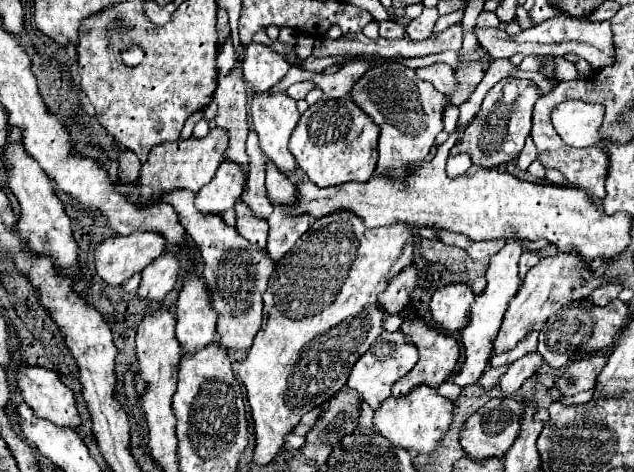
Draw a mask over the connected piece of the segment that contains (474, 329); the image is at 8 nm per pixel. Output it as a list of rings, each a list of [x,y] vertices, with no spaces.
[[[507,239],[507,245],[491,257],[491,263],[489,263],[489,269],[487,269],[487,287],[485,291],[475,299],[473,307],[471,307],[471,319],[467,323],[467,327],[463,329],[463,345],[465,345],[465,363],[463,363],[463,369],[455,375],[455,383],[465,387],[469,383],[475,383],[483,371],[485,371],[485,365],[489,361],[489,357],[493,355],[493,341],[499,333],[499,325],[503,321],[503,313],[507,311],[507,305],[511,303],[511,297],[515,297],[515,293],[519,291],[519,285],[521,285],[521,279],[519,279],[519,273],[517,273],[517,261],[523,253],[523,243],[519,239]]]

